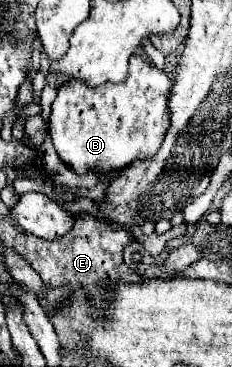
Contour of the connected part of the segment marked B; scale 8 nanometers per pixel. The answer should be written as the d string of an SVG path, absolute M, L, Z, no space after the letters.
M135 53L129 59L127 79L117 85L105 83L91 89L81 81L73 81L69 87L59 89L49 117L49 135L59 159L77 175L85 175L89 171L121 171L133 161L153 157L169 127L167 99L171 83L171 77Z

